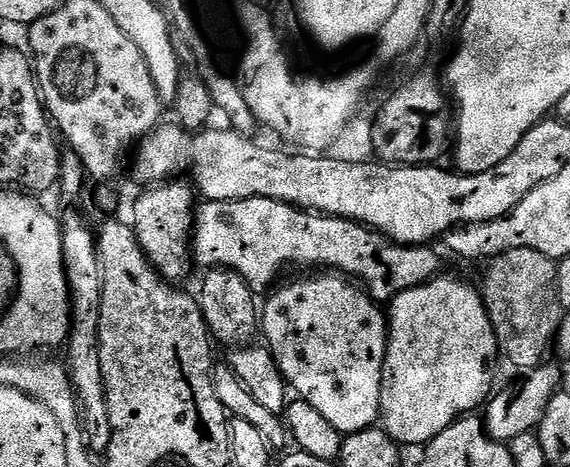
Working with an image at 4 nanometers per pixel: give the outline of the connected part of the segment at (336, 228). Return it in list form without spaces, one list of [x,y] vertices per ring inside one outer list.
[[[260,195],[229,202],[201,201],[192,231],[192,252],[197,267],[221,266],[237,270],[248,281],[253,291],[267,291],[277,281],[275,278],[279,276],[283,266],[312,266],[308,268],[327,268],[329,271],[351,276],[357,283],[362,284],[363,289],[367,290],[377,304],[391,303],[392,299],[402,292],[421,286],[424,282],[431,282],[441,273],[440,254],[431,250],[432,248],[428,244],[405,246],[403,242],[396,242],[385,236],[382,231],[363,226],[353,218],[340,218],[315,210],[301,210],[298,206],[291,206],[289,202],[263,198]]]

